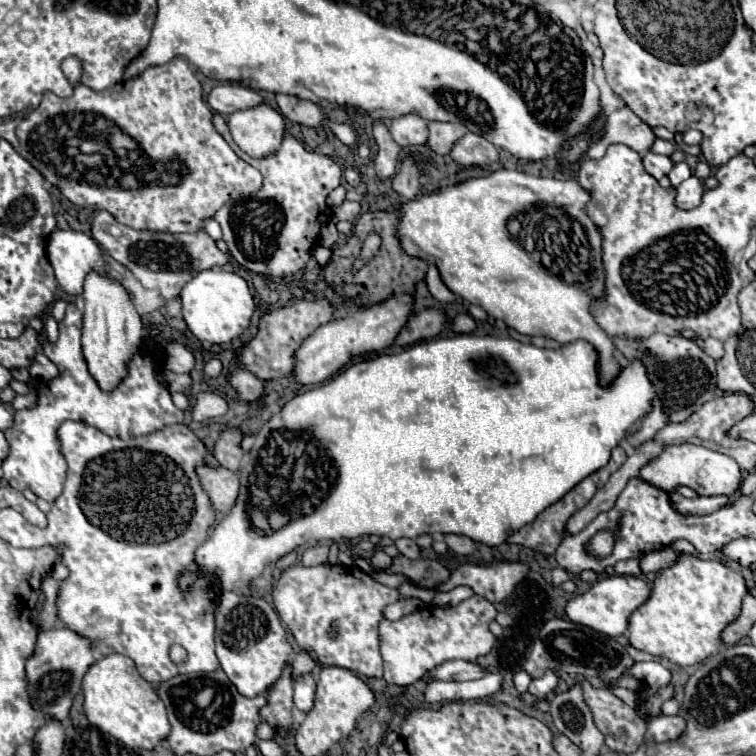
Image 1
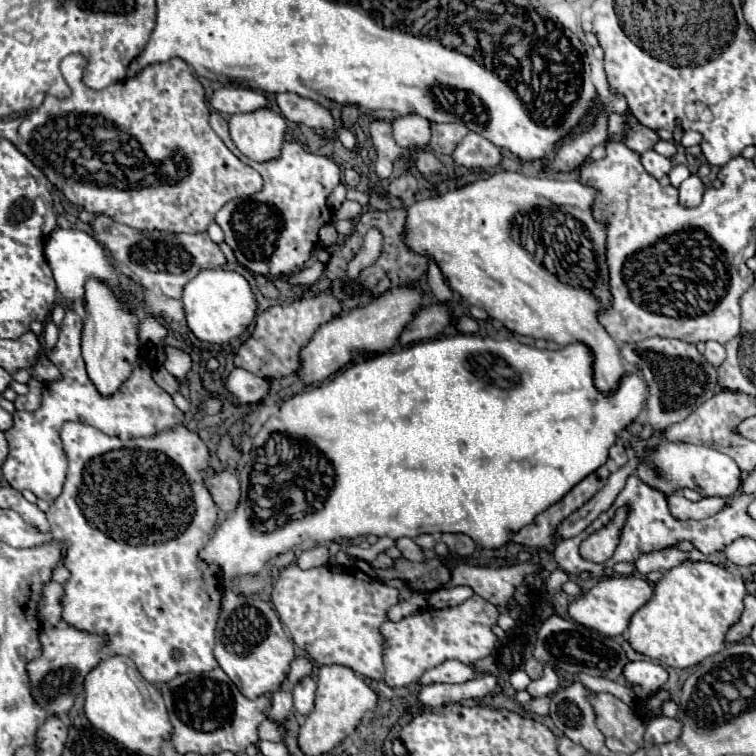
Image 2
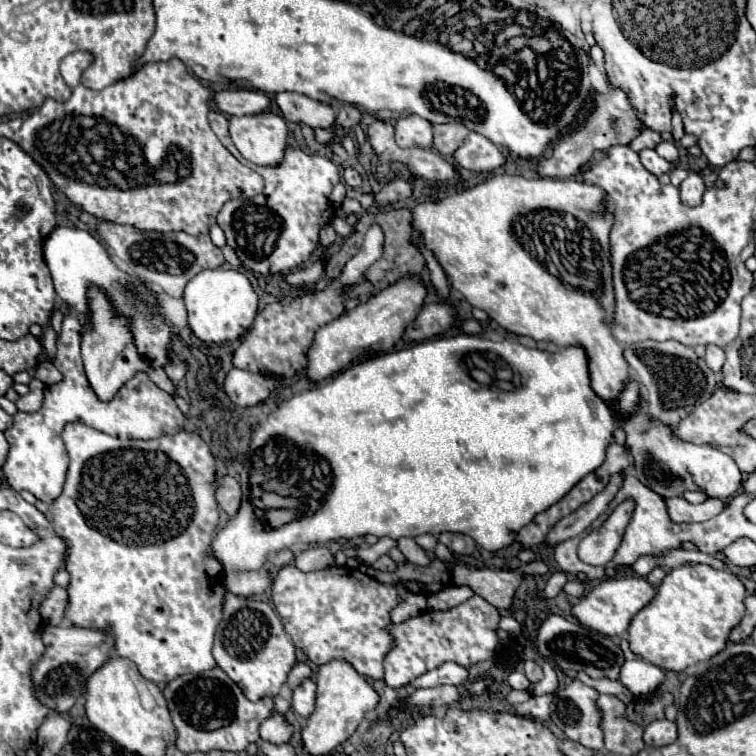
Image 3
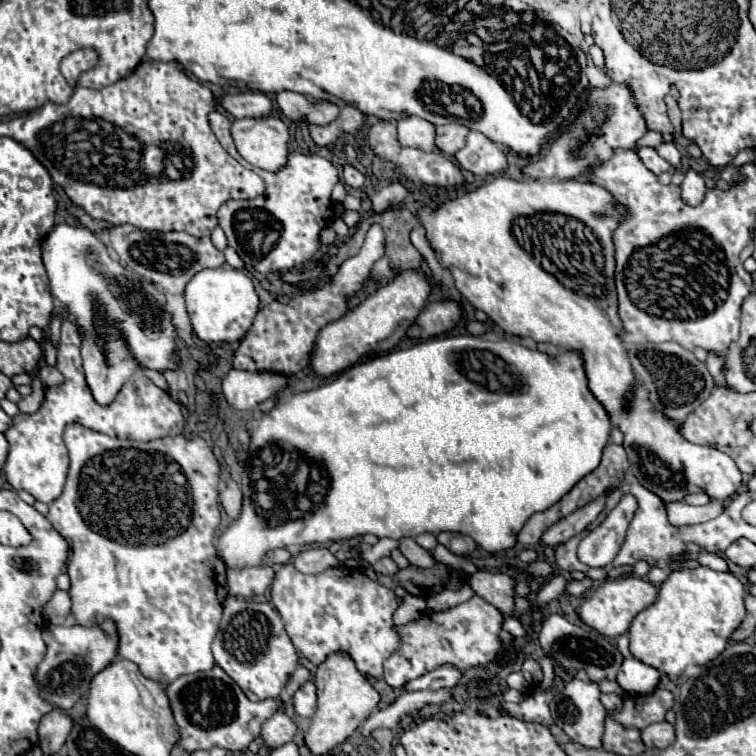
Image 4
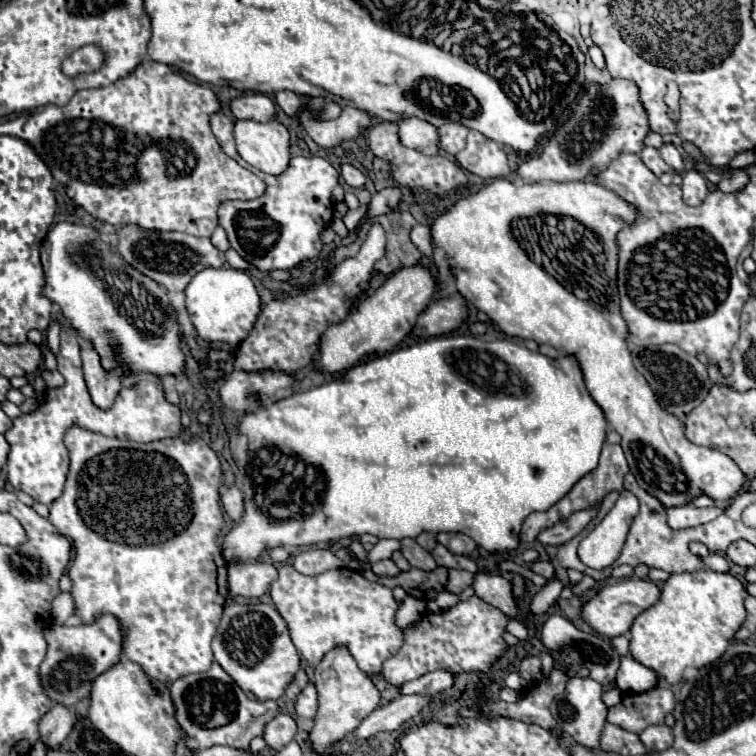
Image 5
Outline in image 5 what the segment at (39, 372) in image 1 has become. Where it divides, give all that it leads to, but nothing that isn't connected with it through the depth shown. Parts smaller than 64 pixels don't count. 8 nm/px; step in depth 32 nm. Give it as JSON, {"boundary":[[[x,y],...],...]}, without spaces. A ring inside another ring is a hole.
{"boundary":[[[54,370],[54,372],[42,372],[42,378],[44,378],[44,382],[46,382],[46,388],[58,388],[58,386],[62,386],[64,384],[64,376],[58,372],[58,370]]]}

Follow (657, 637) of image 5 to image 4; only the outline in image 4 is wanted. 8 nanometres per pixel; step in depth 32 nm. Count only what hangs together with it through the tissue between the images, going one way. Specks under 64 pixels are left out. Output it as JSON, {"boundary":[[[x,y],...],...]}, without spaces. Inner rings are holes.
{"boundary":[[[706,566],[674,570],[664,580],[658,600],[632,620],[630,652],[670,680],[678,680],[686,666],[706,664],[724,652],[732,632],[746,616],[744,598],[746,588],[730,572],[716,572]]]}

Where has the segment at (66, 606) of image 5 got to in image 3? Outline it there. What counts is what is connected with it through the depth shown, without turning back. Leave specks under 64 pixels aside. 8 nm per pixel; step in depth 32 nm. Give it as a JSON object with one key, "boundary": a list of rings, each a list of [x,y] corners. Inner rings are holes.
{"boundary":[[[54,586],[48,594],[48,598],[42,602],[40,606],[40,614],[42,618],[48,622],[48,624],[62,624],[64,622],[64,612],[66,612],[66,606],[68,606],[68,594],[64,588],[60,586]]]}

